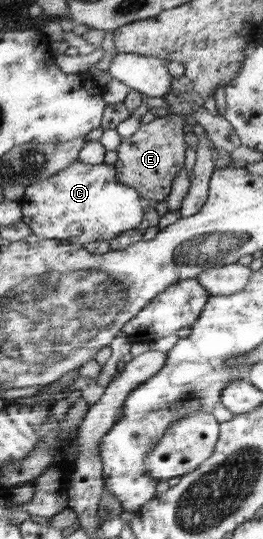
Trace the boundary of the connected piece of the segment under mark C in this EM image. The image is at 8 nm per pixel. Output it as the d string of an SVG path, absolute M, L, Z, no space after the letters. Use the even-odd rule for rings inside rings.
M76 160L66 169L51 175L46 179L38 180L25 186L24 195L19 200L22 206L23 222L31 229L32 234L38 237L62 241L71 241L76 245L86 245L94 242L112 241L120 233L137 229L144 219L144 207L139 190L124 185L118 180L118 171L112 164L88 165Z

